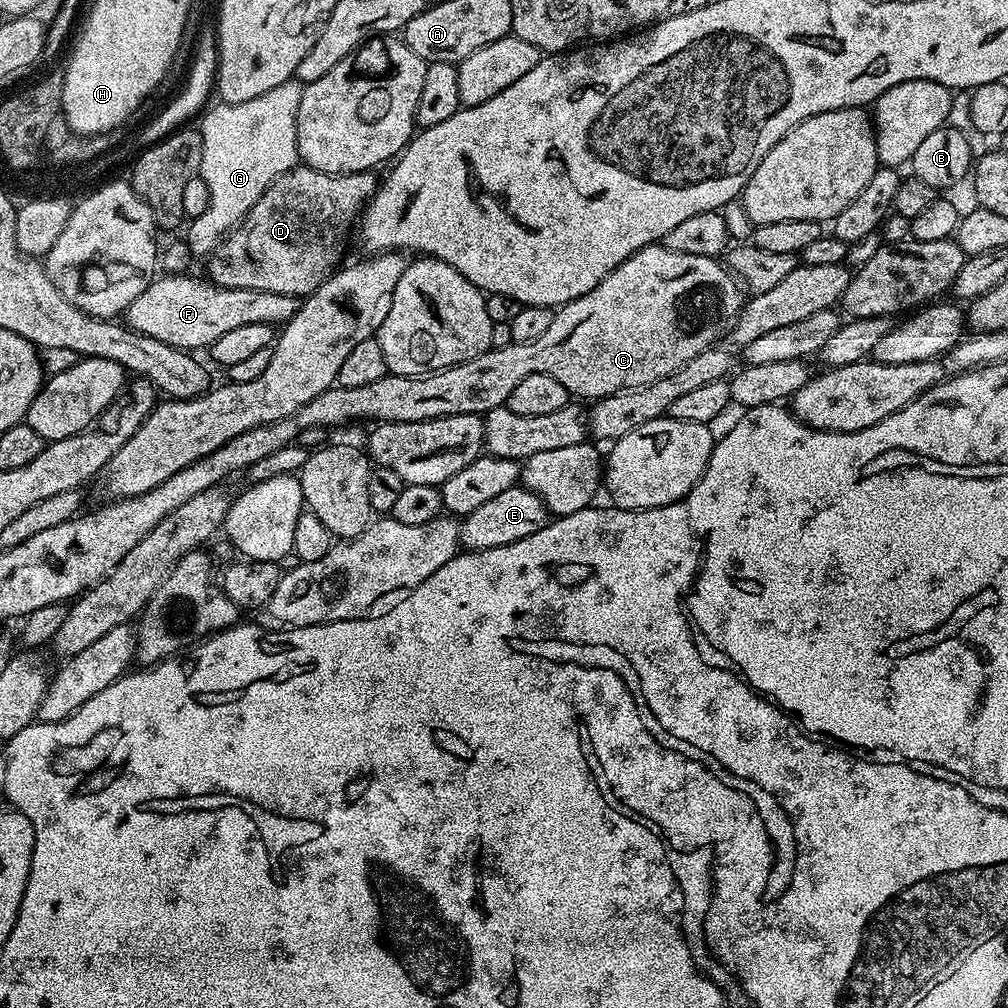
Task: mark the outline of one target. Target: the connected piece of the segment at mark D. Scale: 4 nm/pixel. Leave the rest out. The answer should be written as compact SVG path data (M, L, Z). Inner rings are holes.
M297 166L292 168L286 174L282 174L270 187L262 194L262 198L258 198L258 202L254 202L254 206L244 215L244 221L237 224L216 247L211 256L207 257L208 272L207 279L217 284L220 288L245 288L246 290L271 290L273 294L286 294L303 298L309 296L314 290L318 290L318 286L322 286L322 282L327 280L333 272L337 271L338 265L341 263L340 255L344 252L344 247L348 244L348 235L353 235L354 229L357 227L358 221L368 202L375 194L378 187L378 176L375 171L351 172L350 174L342 174L341 176L331 176L325 172L319 172L307 166Z

